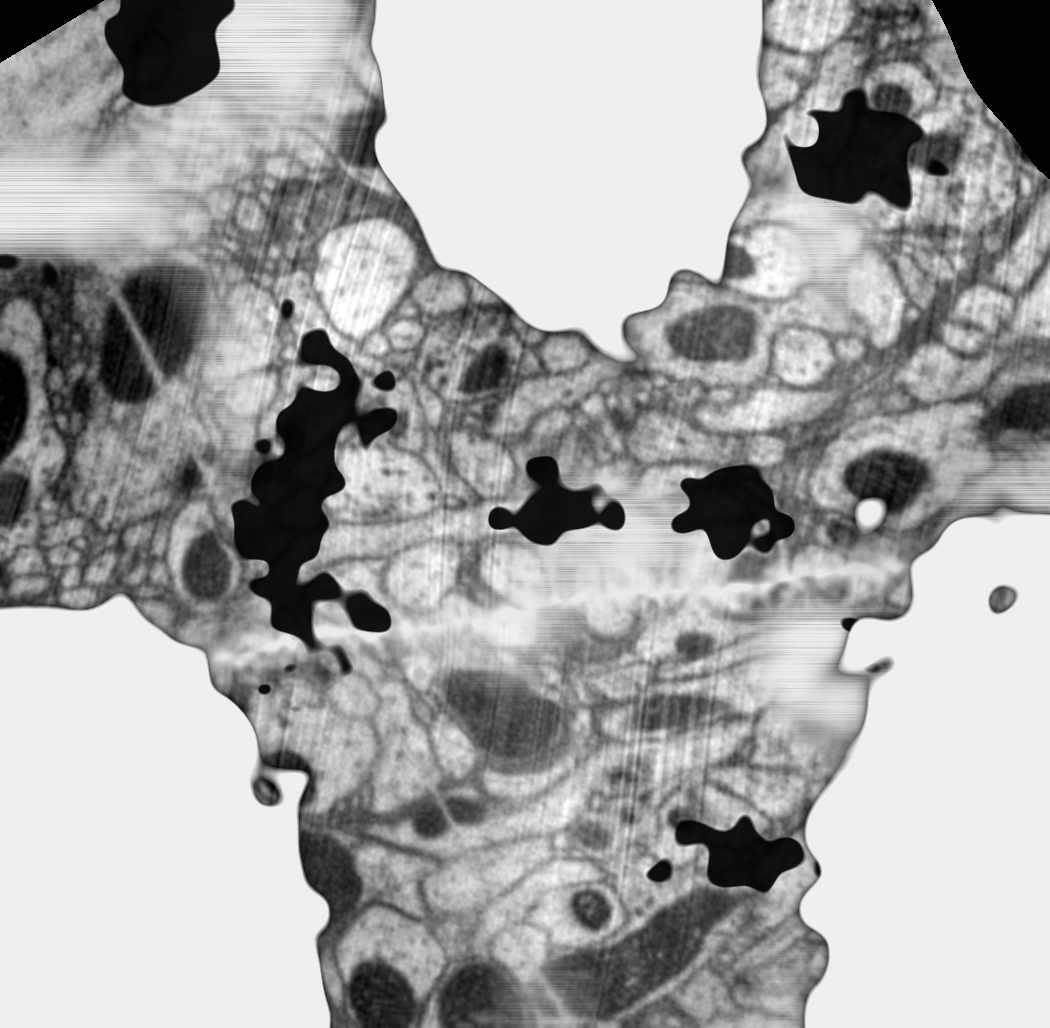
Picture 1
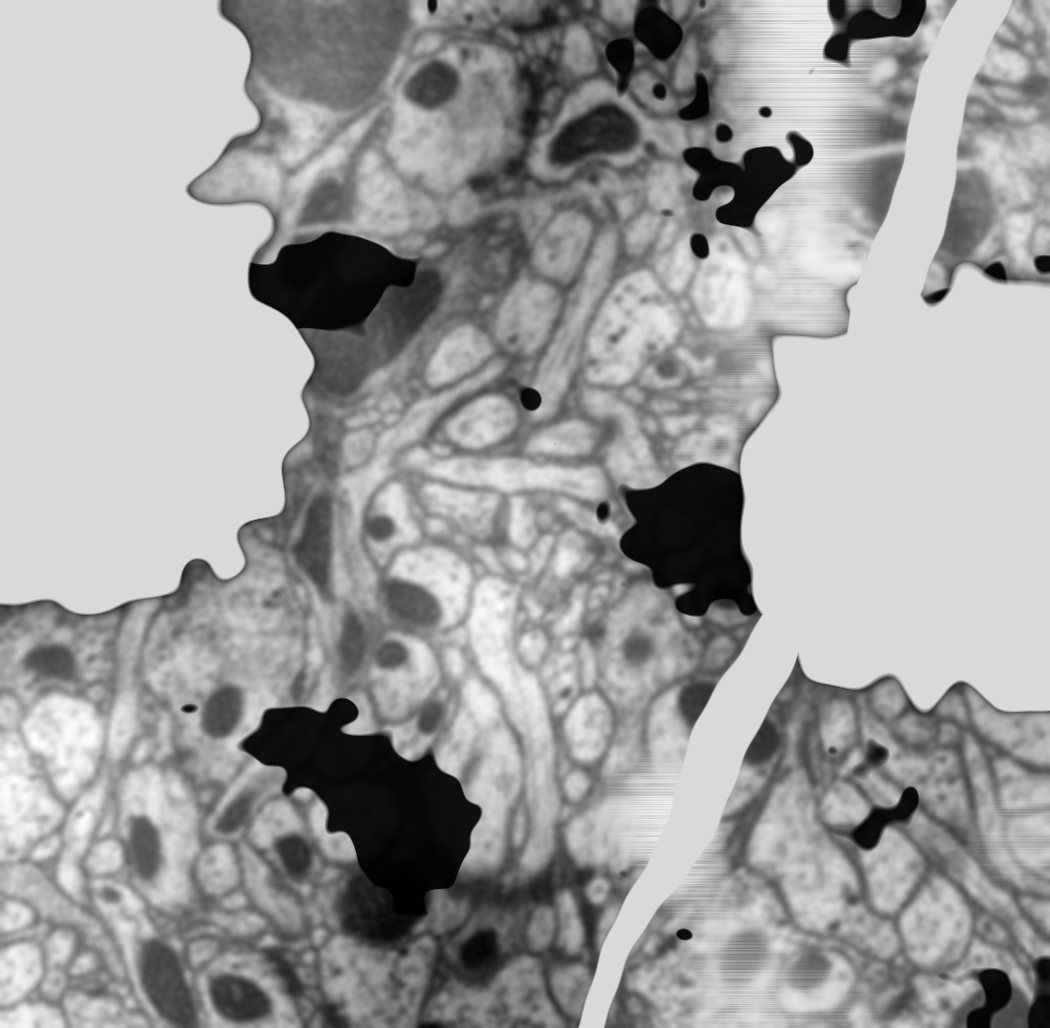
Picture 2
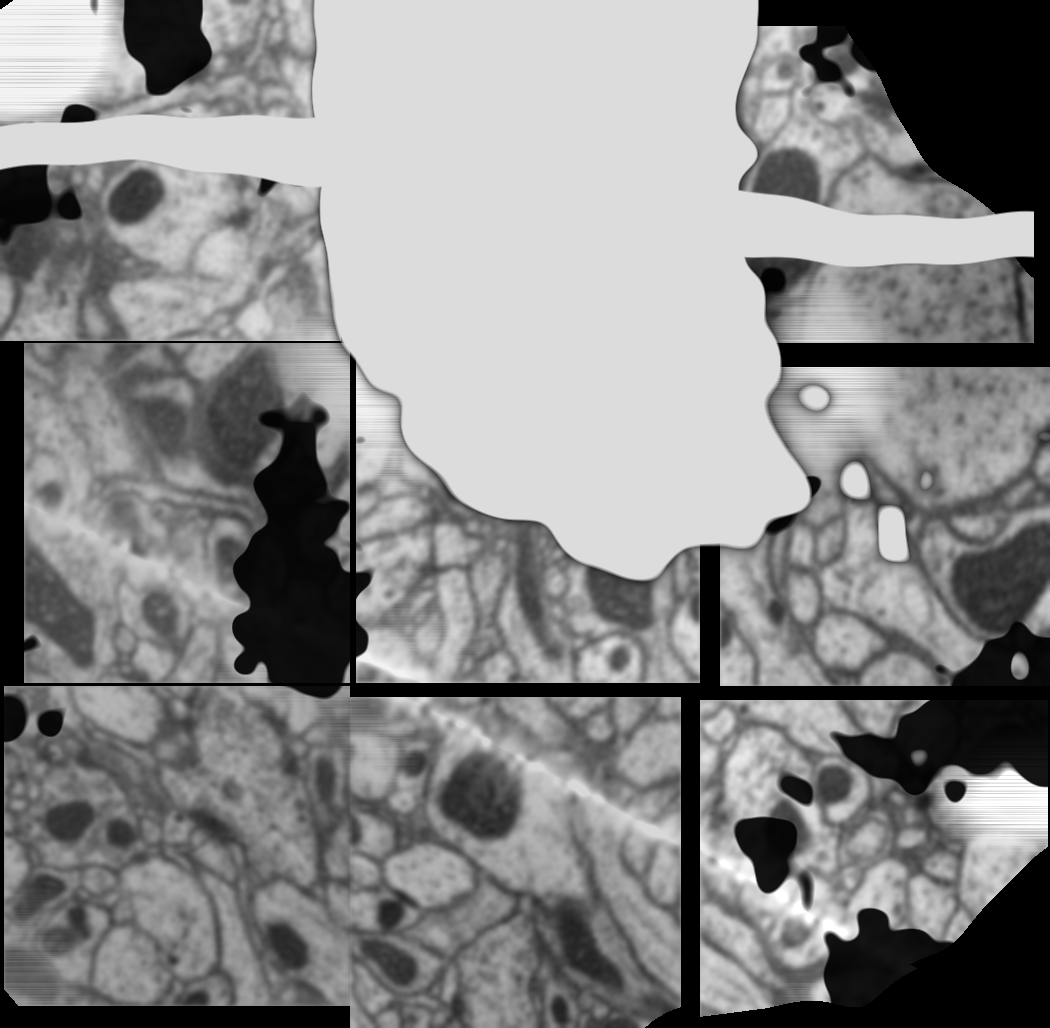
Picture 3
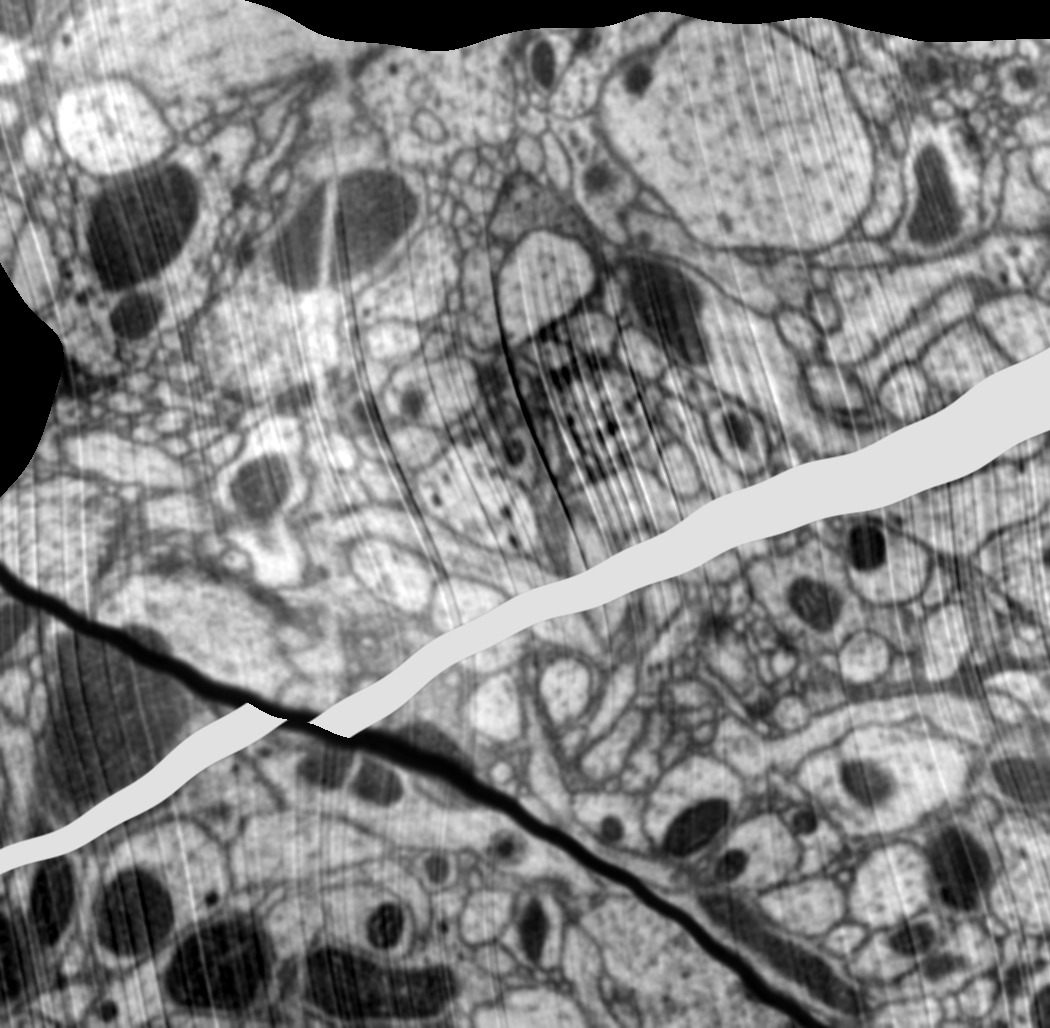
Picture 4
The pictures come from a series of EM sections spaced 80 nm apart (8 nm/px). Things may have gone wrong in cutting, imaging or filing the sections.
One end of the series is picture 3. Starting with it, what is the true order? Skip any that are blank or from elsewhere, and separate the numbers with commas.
3, 1, 4, 2

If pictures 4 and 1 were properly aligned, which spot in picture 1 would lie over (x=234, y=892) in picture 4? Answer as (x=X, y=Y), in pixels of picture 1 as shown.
(x=446, y=950)

